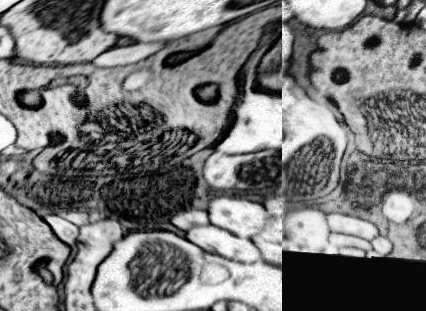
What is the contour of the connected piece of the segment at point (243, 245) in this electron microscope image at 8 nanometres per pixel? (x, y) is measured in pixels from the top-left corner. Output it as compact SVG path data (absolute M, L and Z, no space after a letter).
M214 225L192 227L184 233L184 237L200 249L206 249L208 253L218 253L226 259L234 259L240 263L254 263L260 259L260 251L250 239L240 239L232 233L226 233L226 229Z

